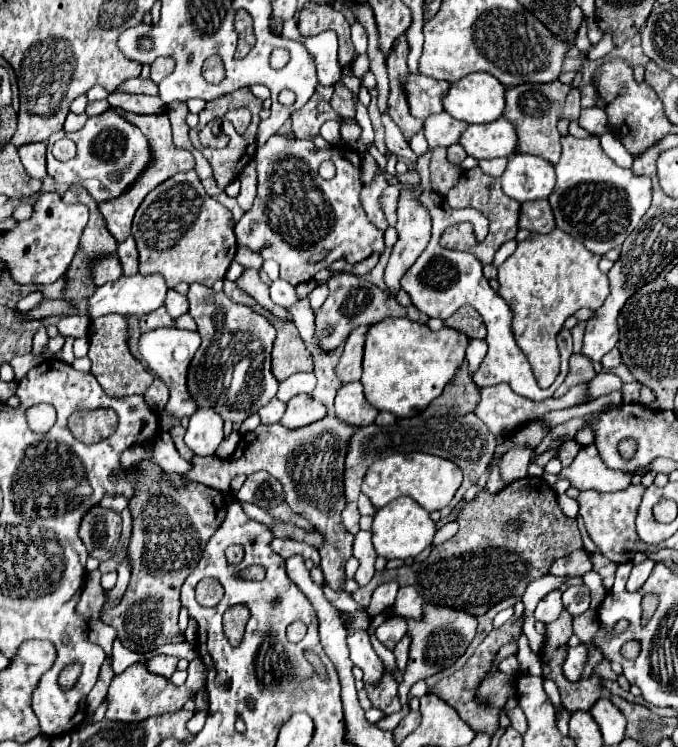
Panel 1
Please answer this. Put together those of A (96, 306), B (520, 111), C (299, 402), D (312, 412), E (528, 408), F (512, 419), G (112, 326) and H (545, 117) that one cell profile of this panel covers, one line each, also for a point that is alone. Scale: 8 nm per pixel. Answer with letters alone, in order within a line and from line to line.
A
B H
C D
E F
G

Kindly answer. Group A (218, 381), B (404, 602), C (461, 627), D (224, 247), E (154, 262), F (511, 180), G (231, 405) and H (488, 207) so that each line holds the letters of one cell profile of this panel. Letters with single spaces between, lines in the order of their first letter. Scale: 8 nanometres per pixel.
A G
B
C
D E
F
H

